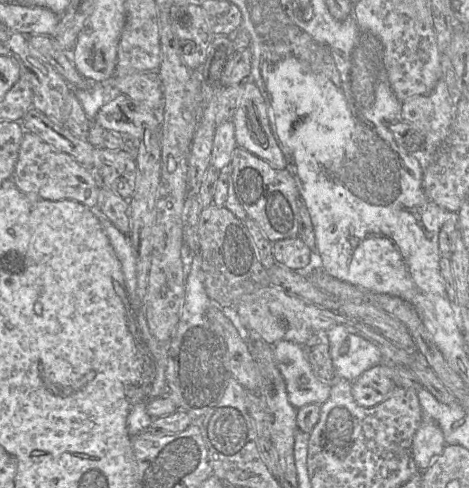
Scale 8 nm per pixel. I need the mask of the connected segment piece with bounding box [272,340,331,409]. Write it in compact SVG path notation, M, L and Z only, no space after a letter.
M285 340L272 346L291 405L299 409L308 404L324 404L330 396L331 383L320 380L314 374L302 346Z

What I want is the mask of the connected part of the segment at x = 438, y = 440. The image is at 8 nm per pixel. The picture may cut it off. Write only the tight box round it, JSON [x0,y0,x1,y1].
[412,417,445,472]

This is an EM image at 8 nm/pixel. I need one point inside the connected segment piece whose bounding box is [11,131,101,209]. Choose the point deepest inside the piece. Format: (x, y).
(40, 170)

